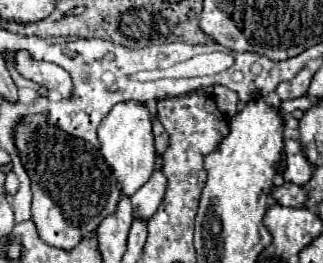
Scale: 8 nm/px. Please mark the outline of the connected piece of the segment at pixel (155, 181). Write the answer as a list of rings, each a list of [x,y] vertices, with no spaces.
[[[155,170],[153,176],[149,178],[149,182],[131,196],[133,216],[141,218],[141,220],[149,220],[157,212],[157,208],[163,200],[165,188],[167,188],[167,176],[161,170]]]

